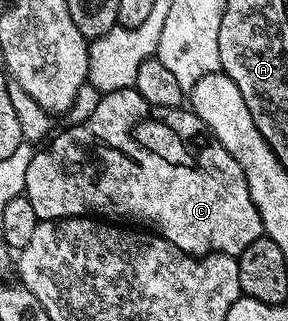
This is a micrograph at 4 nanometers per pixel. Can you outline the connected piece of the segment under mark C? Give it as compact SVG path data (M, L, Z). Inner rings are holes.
M135 88L121 89L101 94L96 111L93 111L92 115L83 122L71 124L67 128L51 143L50 149L39 148L28 163L24 196L32 203L39 221L65 221L68 217L91 216L95 219L101 217L113 219L118 223L137 223L157 233L159 237L168 239L168 243L180 247L180 251L189 253L191 257L207 257L210 253L223 253L229 257L238 258L244 251L244 247L248 247L248 243L256 243L256 239L263 236L262 220L256 211L256 205L252 203L252 197L248 195L248 183L244 179L244 171L240 163L236 163L236 159L232 159L232 155L224 151L222 144L210 136L206 125L189 108L152 106L139 95Z

